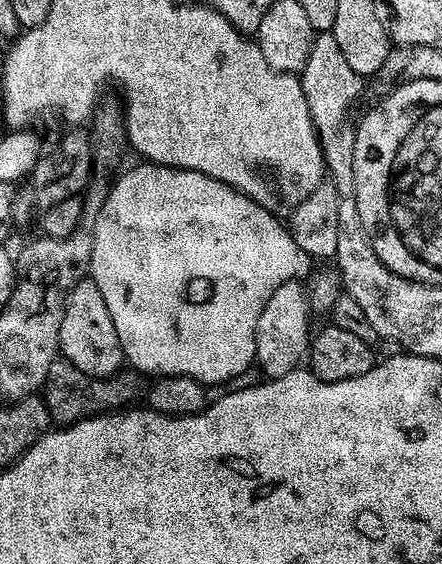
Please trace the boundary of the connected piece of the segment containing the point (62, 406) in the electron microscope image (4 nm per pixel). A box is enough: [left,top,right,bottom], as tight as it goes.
[42,360,141,424]

